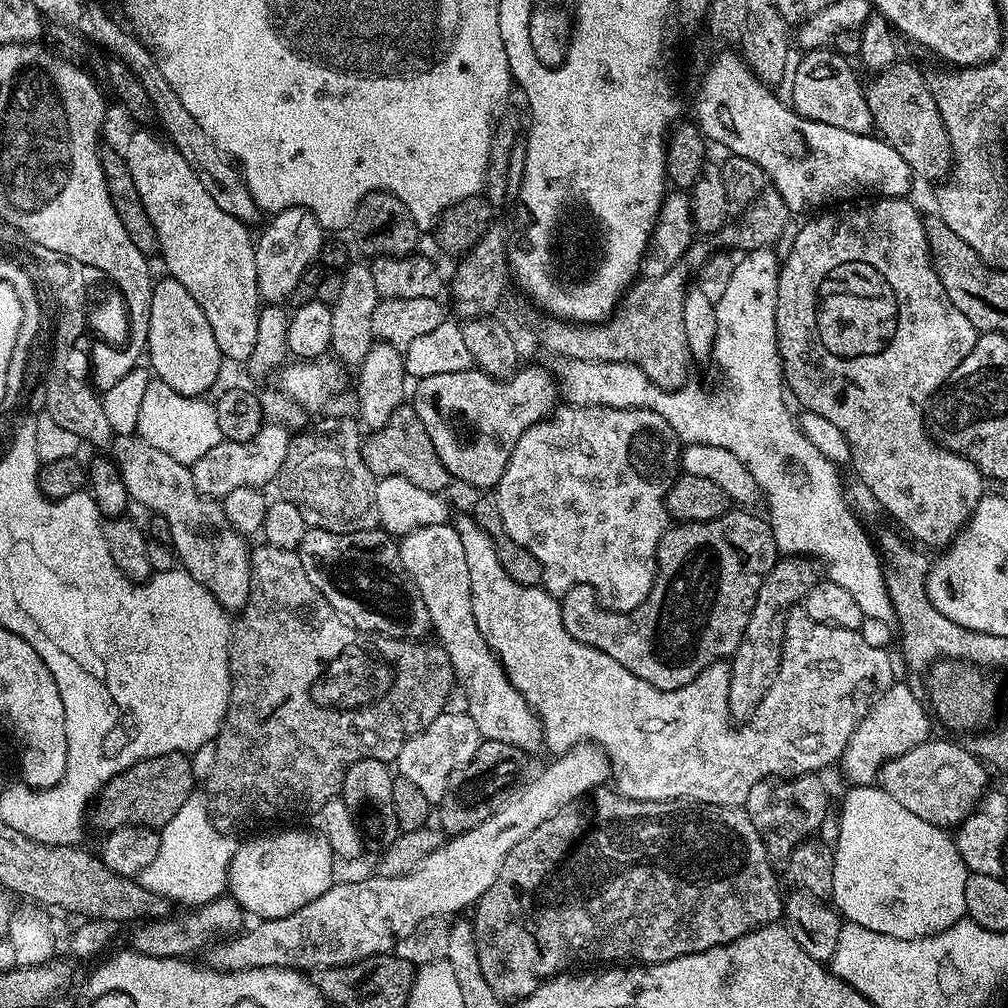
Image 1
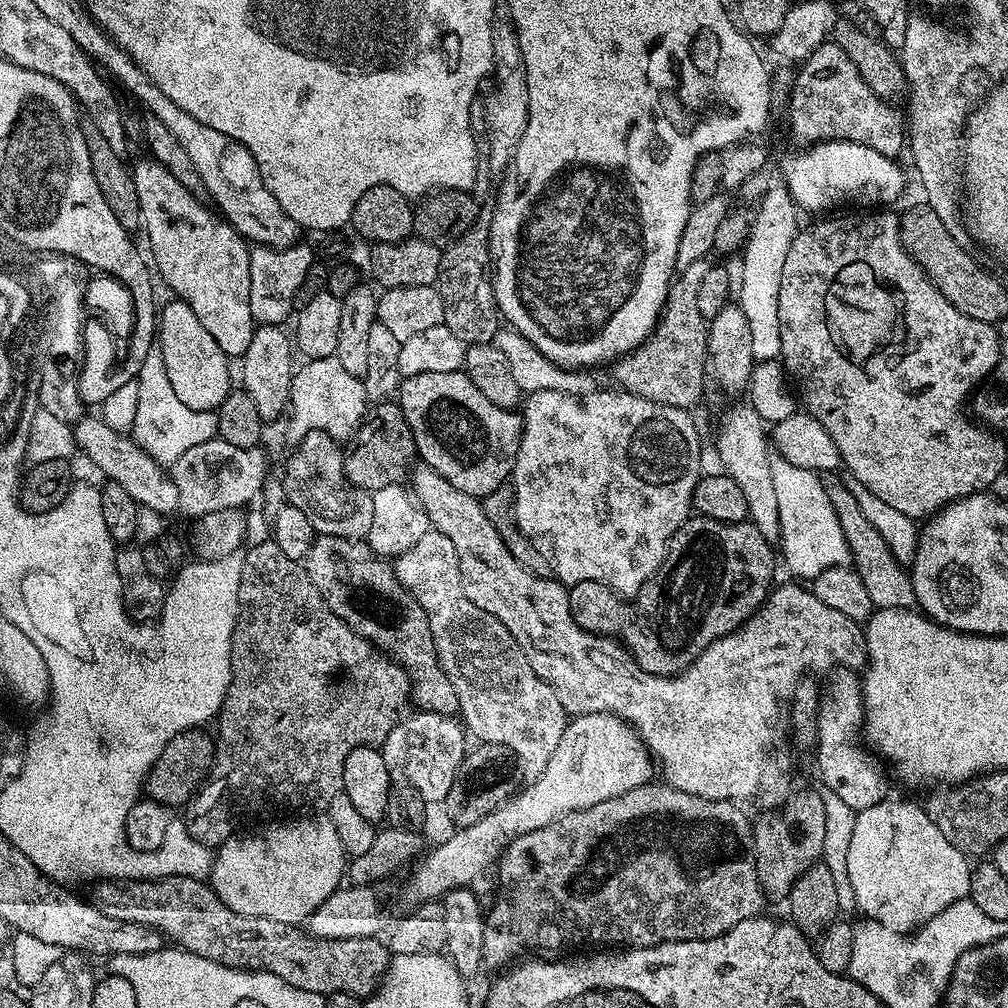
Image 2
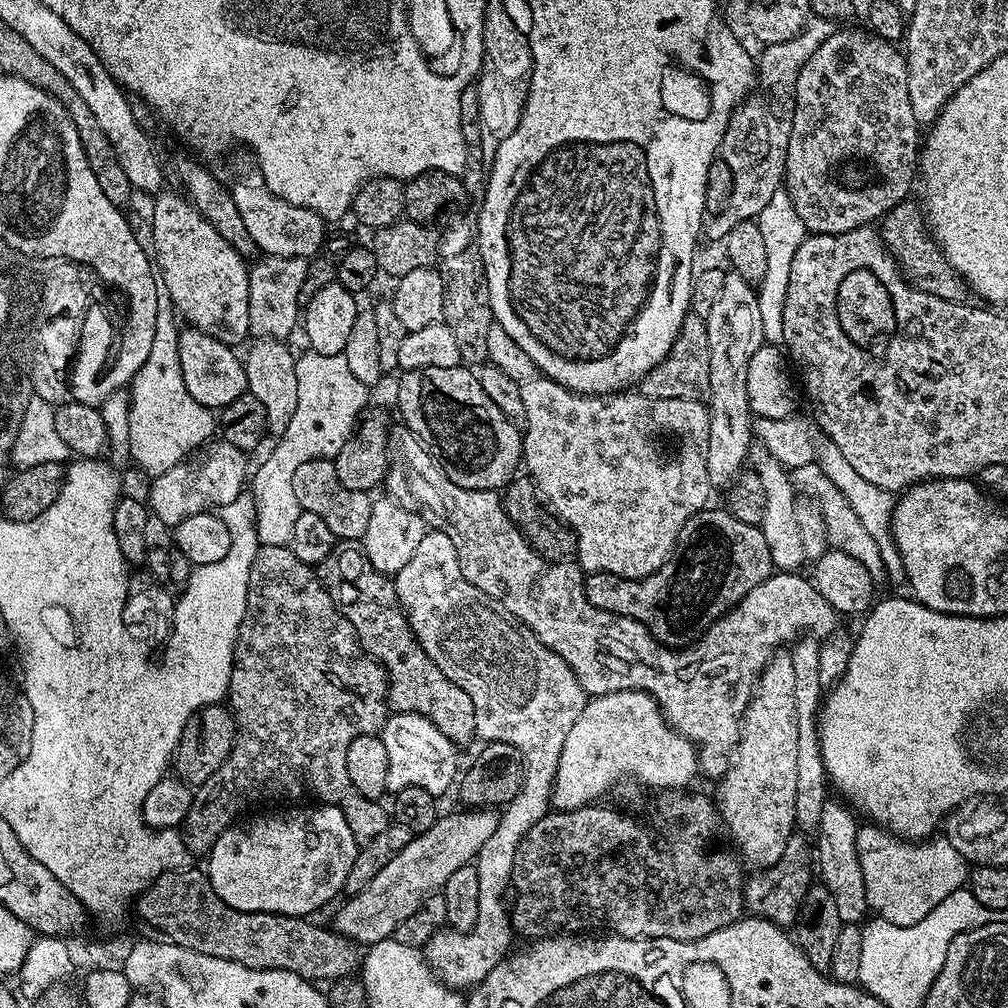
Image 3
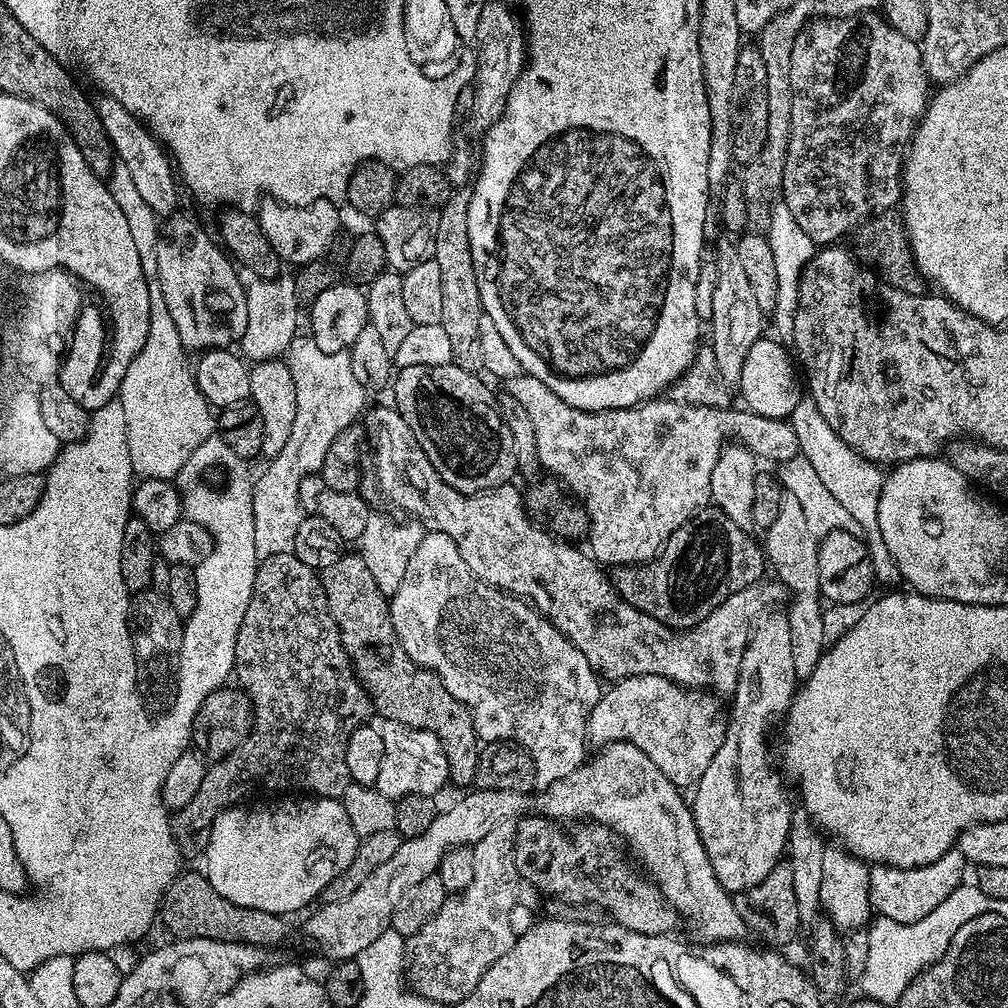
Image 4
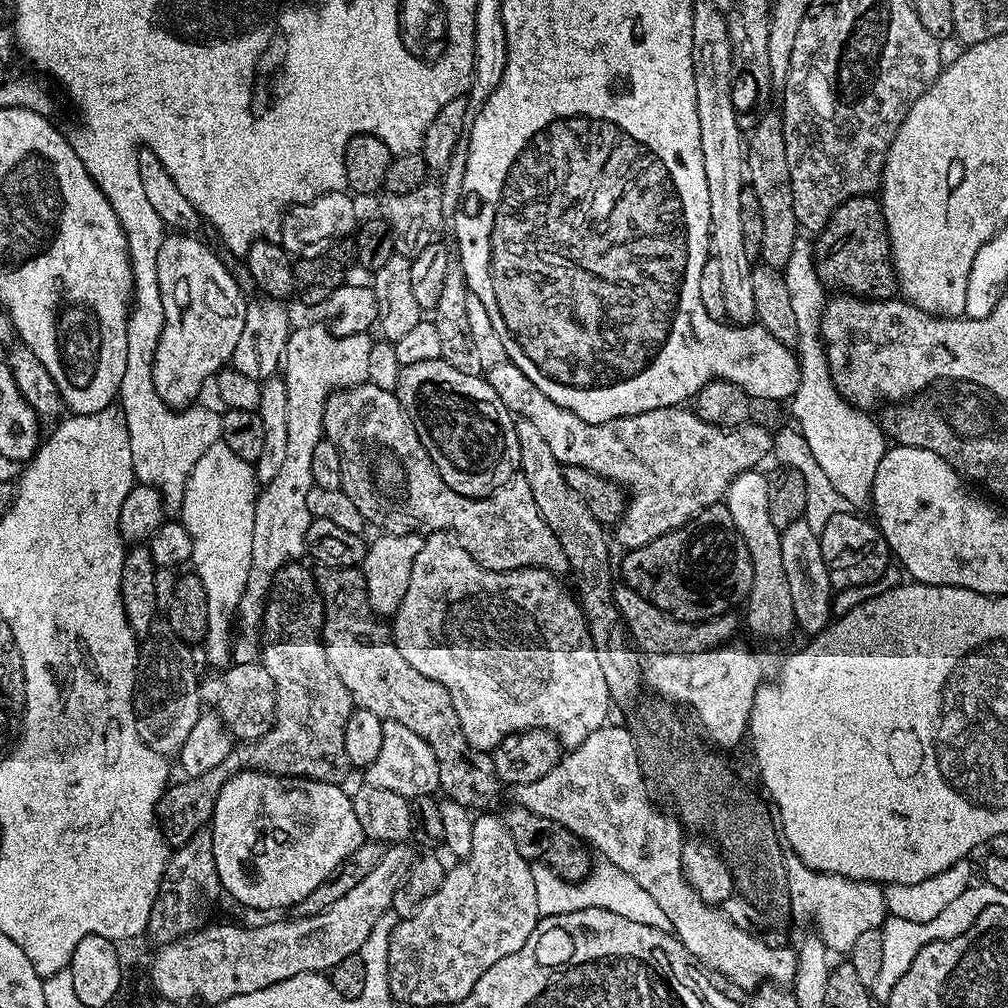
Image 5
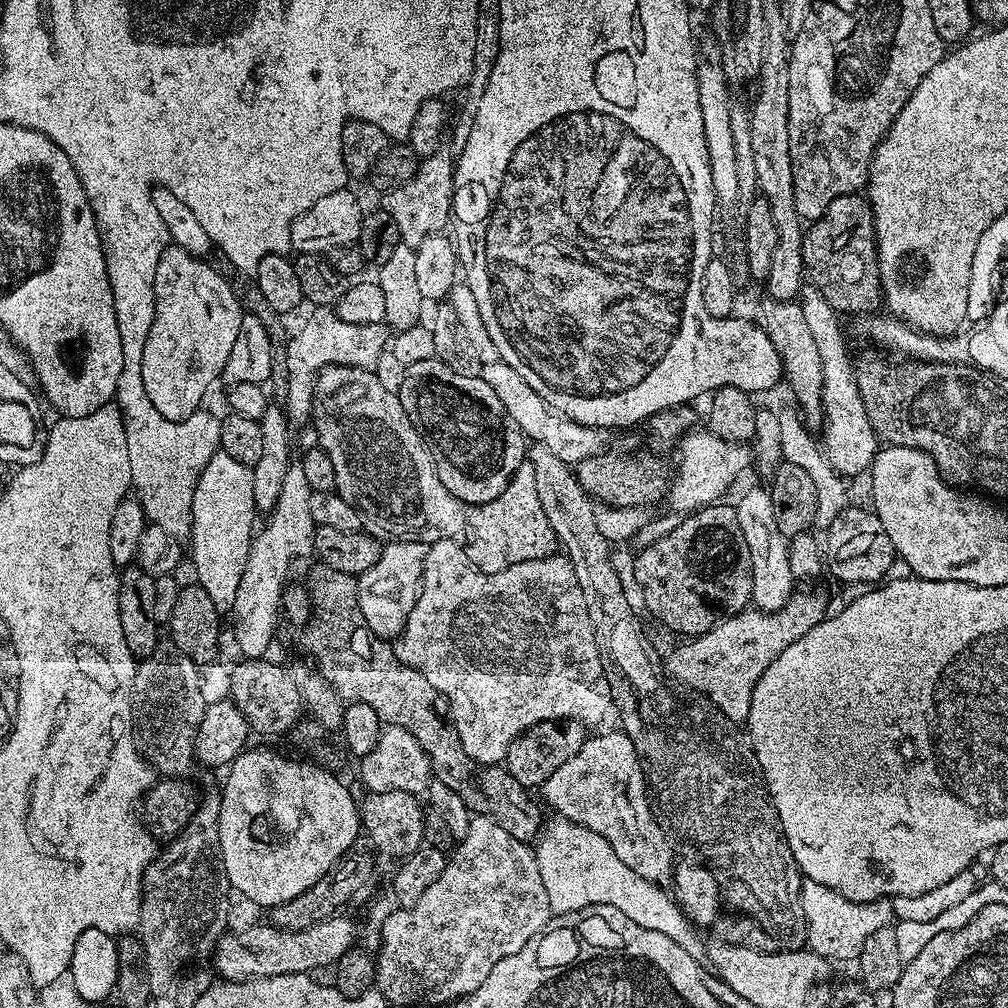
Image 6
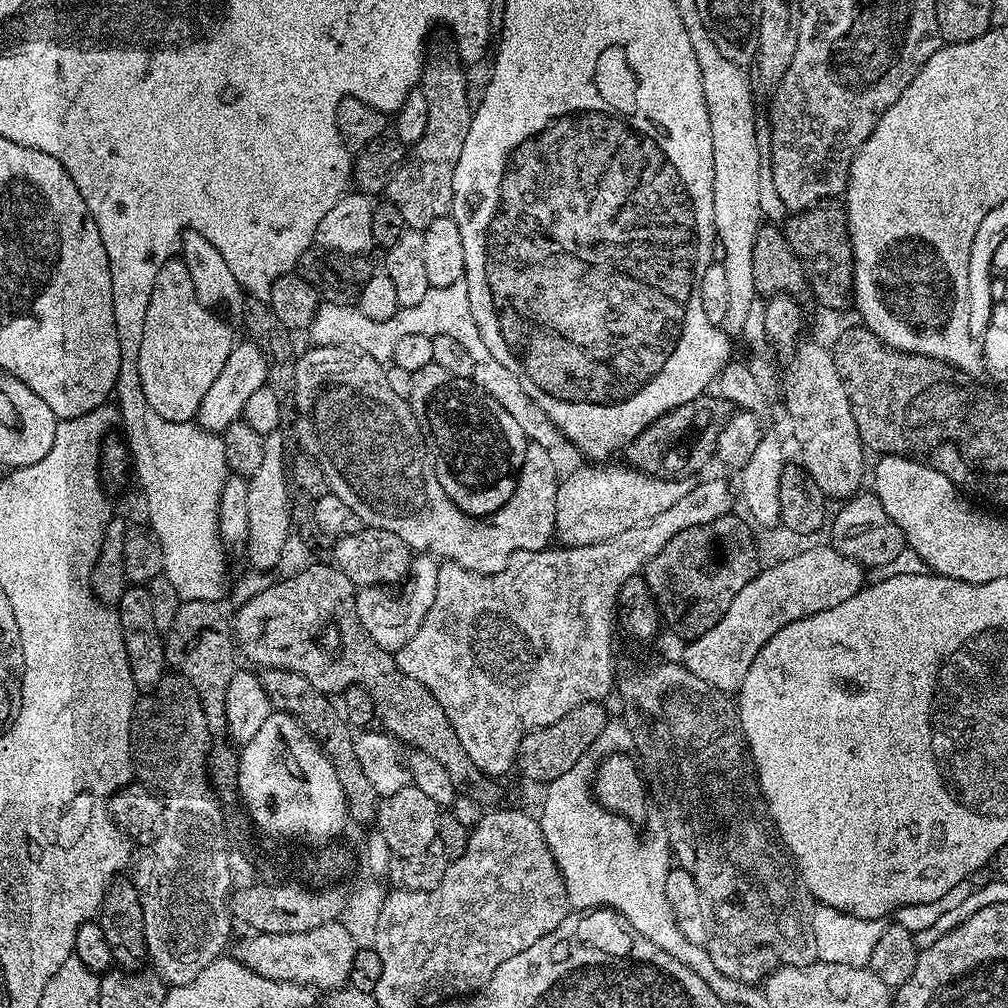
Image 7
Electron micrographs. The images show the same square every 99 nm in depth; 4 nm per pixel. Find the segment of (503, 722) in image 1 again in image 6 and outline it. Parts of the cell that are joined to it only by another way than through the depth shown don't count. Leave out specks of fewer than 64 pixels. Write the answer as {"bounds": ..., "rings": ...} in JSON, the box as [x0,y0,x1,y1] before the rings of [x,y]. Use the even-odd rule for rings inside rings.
{"bounds":[394,539,612,750],"rings":[[[459,539],[434,542],[424,559],[414,610],[410,610],[406,626],[395,637],[394,647],[402,663],[418,670],[418,674],[448,700],[448,711],[465,750],[480,748],[484,700],[488,700],[488,720],[492,720],[492,708],[500,708],[496,720],[504,720],[504,724],[492,724],[492,736],[496,736],[496,740],[508,740],[508,728],[520,735],[516,731],[516,728],[520,730],[520,724],[508,724],[508,720],[535,720],[537,724],[543,720],[579,720],[591,726],[612,708],[602,658],[598,646],[594,646],[590,614],[578,578],[574,578],[574,566],[564,554],[518,562],[501,572],[480,572],[468,562]]]}

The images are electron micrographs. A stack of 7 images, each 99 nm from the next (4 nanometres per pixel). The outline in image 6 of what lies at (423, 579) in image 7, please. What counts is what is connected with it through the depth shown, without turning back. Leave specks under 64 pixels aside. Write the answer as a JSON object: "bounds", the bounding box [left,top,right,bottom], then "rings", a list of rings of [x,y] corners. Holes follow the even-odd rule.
{"bounds":[356,540,429,641],"rings":[[[396,540],[388,543],[392,544],[385,543],[381,547],[378,562],[374,562],[370,570],[366,570],[358,577],[356,589],[358,590],[358,606],[362,606],[362,618],[366,618],[366,626],[370,626],[370,630],[376,636],[391,641],[400,635],[400,631],[404,629],[410,618],[410,610],[414,610],[416,595],[420,593],[420,579],[429,545],[413,540]]]}

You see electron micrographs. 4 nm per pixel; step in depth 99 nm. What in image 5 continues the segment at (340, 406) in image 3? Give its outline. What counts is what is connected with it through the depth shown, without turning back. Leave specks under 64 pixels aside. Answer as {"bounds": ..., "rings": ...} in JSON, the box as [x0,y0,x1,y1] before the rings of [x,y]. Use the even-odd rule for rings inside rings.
{"bounds":[232,324,374,664],"rings":[[[326,324],[295,327],[288,336],[282,359],[282,379],[286,386],[286,458],[278,474],[259,489],[254,510],[254,550],[250,550],[250,574],[238,606],[238,639],[232,646],[232,664],[254,664],[262,651],[264,607],[274,574],[282,566],[301,559],[306,552],[306,530],[312,525],[306,494],[313,488],[310,474],[314,446],[324,439],[326,402],[335,390],[351,388],[367,381],[370,350],[374,340],[369,333],[335,337]]]}

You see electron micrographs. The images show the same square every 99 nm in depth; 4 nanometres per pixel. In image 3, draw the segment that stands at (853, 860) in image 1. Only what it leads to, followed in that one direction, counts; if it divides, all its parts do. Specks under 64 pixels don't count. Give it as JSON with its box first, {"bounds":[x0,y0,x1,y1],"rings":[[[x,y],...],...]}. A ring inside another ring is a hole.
{"bounds":[856,827,970,926],"rings":[[[867,827],[857,831],[856,849],[860,852],[868,906],[879,919],[898,926],[914,926],[922,922],[922,918],[926,918],[942,898],[965,887],[970,865],[958,850],[954,850],[954,846],[950,846],[947,838],[909,842],[893,838],[887,831]]]}

